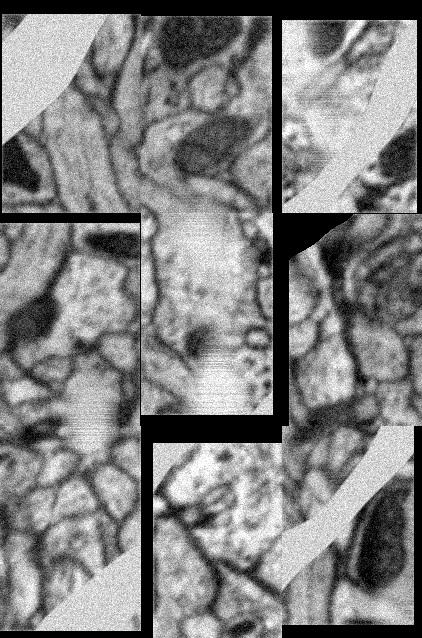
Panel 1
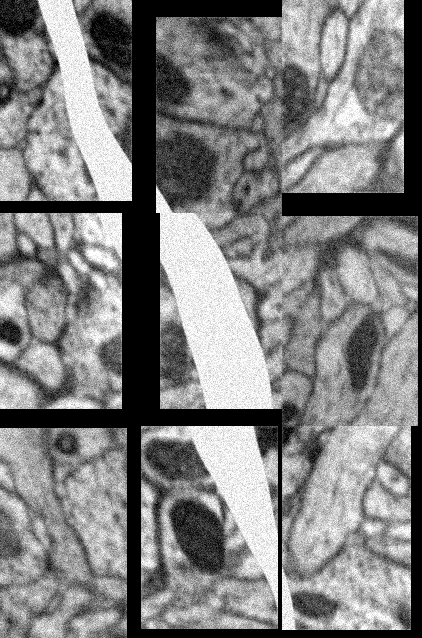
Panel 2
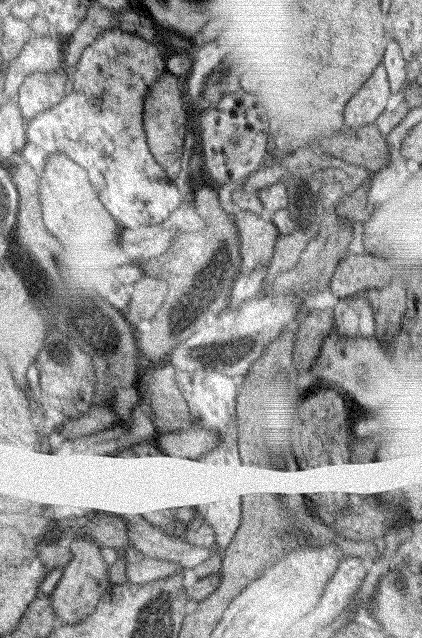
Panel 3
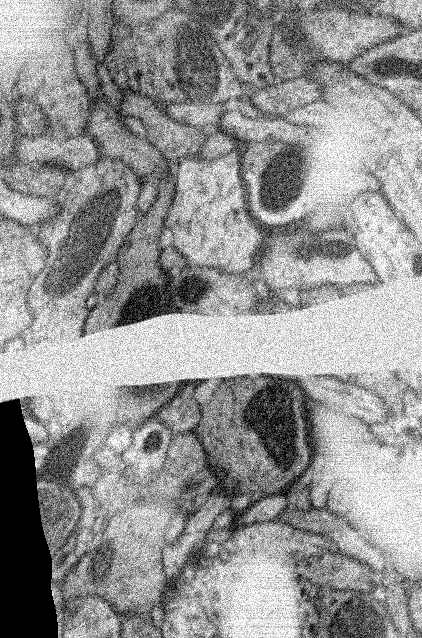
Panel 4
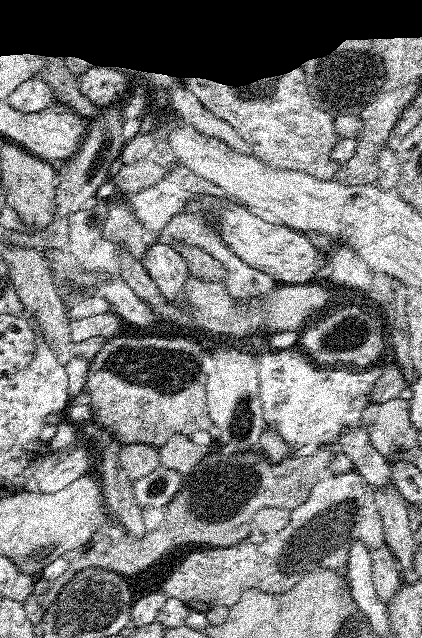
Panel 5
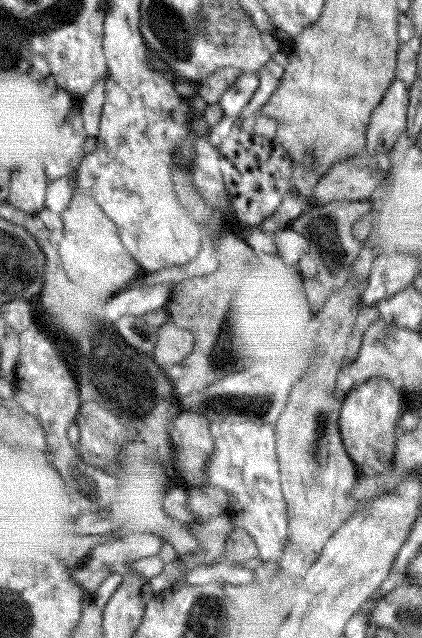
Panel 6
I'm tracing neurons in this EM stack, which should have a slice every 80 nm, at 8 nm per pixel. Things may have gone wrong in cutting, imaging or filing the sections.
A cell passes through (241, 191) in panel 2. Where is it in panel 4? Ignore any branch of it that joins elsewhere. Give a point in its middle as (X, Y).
(309, 572)

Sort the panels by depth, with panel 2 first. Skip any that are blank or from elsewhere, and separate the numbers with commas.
2, 4, 5, 1, 6, 3

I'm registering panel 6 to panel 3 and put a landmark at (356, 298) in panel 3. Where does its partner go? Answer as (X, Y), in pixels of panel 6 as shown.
(398, 298)

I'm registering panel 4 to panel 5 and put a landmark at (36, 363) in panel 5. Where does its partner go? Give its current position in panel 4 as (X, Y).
(295, 546)

